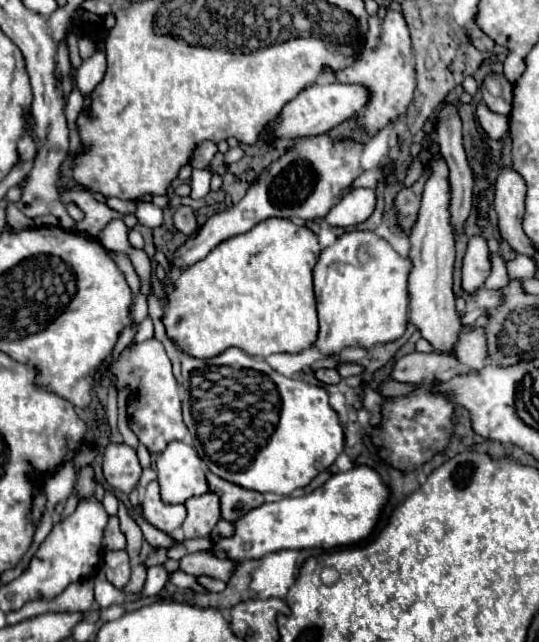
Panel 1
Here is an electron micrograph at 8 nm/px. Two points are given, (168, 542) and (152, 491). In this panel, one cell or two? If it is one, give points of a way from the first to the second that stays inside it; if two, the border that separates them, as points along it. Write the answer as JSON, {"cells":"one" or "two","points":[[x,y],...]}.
{"cells":"two","points":[[140,513],[151,526],[161,530],[161,532],[165,532],[165,534],[173,535]]}

